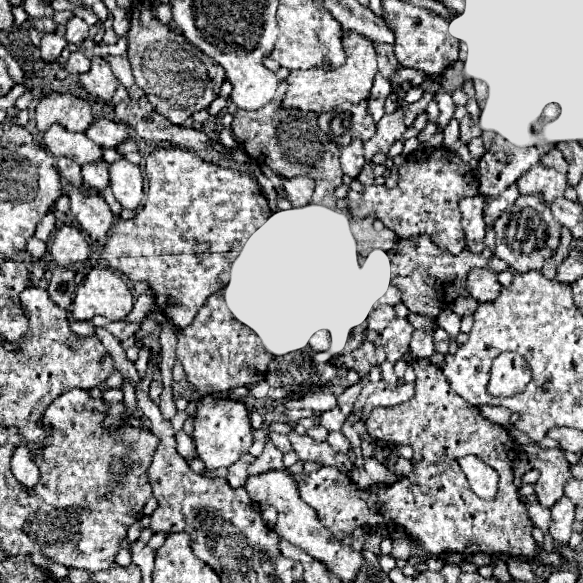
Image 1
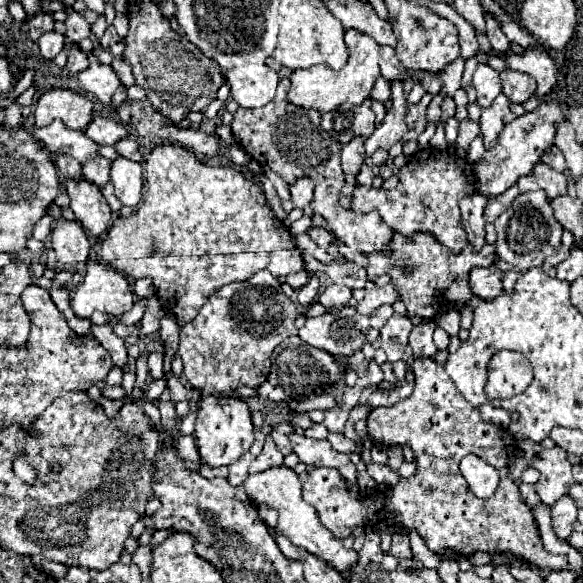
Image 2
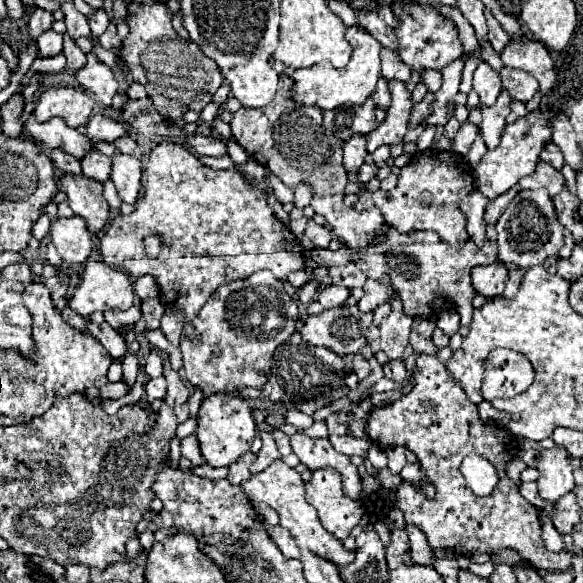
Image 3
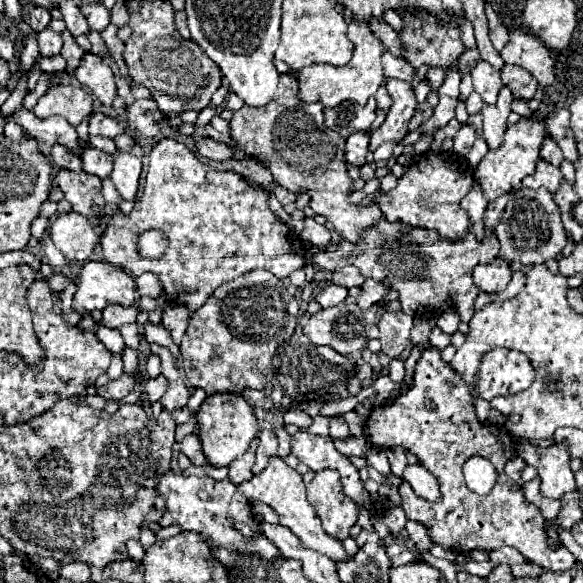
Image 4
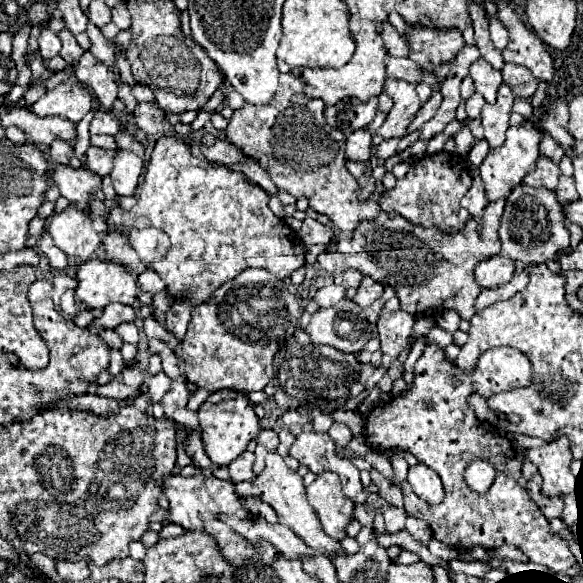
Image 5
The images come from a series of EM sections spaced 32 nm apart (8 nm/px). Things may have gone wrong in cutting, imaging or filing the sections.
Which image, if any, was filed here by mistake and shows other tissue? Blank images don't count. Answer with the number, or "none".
none

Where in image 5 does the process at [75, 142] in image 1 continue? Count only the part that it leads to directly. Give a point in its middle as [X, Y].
[44, 131]

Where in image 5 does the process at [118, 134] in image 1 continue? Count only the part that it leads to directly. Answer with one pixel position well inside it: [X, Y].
[102, 123]

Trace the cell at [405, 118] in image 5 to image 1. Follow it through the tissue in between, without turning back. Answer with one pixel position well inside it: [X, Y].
[390, 130]

